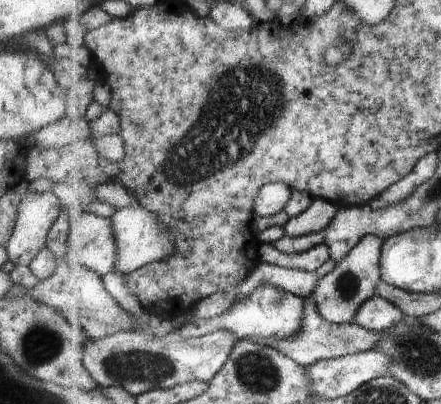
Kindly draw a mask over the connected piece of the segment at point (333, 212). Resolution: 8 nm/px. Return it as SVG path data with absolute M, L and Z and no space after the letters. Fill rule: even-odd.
M314 198L313 205L299 217L291 219L284 227L283 237L298 238L324 232L338 214L339 208L323 198Z

